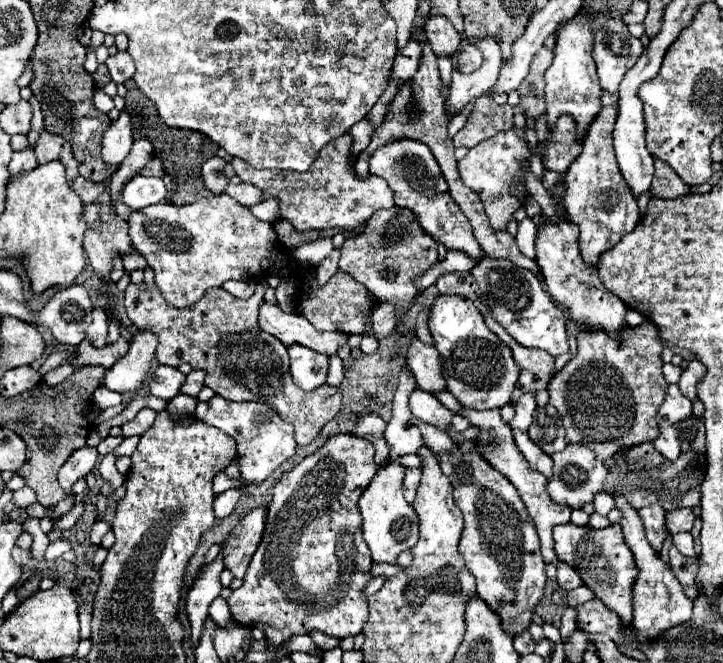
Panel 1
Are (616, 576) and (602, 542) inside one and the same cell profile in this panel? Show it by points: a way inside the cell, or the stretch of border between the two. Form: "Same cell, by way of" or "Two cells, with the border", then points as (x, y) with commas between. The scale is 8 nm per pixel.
Same cell, by way of (610, 557)

